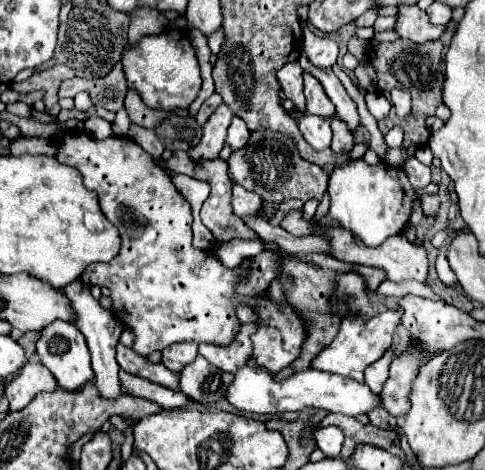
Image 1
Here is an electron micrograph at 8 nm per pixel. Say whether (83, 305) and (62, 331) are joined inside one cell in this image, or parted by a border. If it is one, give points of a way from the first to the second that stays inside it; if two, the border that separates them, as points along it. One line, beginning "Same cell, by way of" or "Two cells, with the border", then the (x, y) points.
Two cells, with the border (75, 324), (78, 330), (85, 336), (86, 344), (91, 354), (91, 365), (95, 374), (93, 383)

